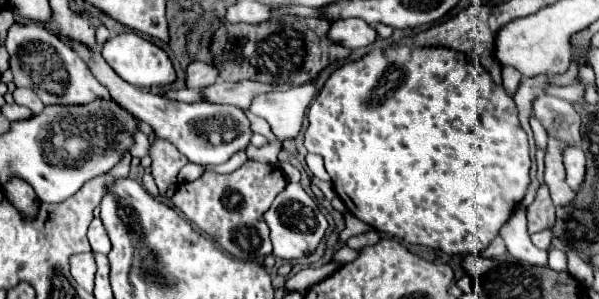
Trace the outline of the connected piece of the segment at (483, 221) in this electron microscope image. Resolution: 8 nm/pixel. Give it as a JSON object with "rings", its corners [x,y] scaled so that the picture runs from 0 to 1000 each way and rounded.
{"rings":[[[623,161],[613,187],[563,227],[549,254],[539,301],[519,348],[513,401],[516,421],[509,435],[509,495],[519,515],[533,515],[543,535],[543,562],[556,602],[563,656],[599,736],[633,769],[636,783],[663,796],[673,816],[703,816],[740,836],[746,849],[806,843],[820,816],[820,803],[833,783],[836,756],[850,736],[860,689],[873,669],[876,635],[883,622],[883,555],[886,555],[883,482],[880,482],[880,448],[866,415],[856,328],[843,308],[840,288],[830,288],[806,227],[793,221],[776,181],[753,174],[750,161],[720,161],[720,167]]]}

